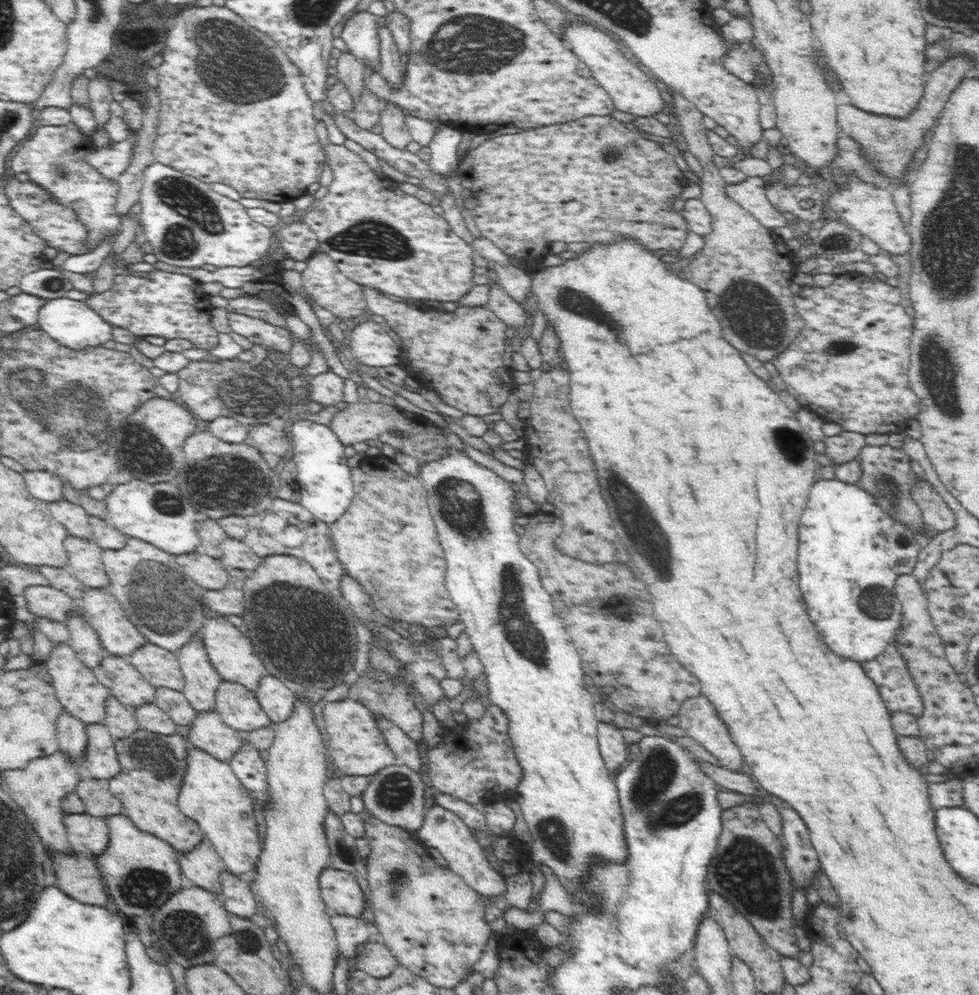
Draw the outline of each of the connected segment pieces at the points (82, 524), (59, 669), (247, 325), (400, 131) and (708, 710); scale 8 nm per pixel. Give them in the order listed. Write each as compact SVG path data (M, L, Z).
M63 498L48 503L52 516L60 526L64 526L68 535L94 541L89 515L78 503L66 501Z
M53 643L48 659L44 661L48 674L52 679L57 699L68 713L80 719L86 725L102 723L105 720L105 702L109 690L96 678L93 669L86 667L78 658L76 651L64 643Z
M229 312L227 320L231 331L245 336L252 344L271 348L280 352L290 352L292 335L282 326L274 326L262 319Z
M390 100L382 105L379 112L379 124L381 126L381 135L390 143L390 145L398 149L406 149L408 143L413 140L408 129L405 128L406 114L400 107Z
M704 696L687 698L679 706L679 726L712 754L722 768L732 772L745 769L740 748L731 739L728 727L718 716L714 705Z

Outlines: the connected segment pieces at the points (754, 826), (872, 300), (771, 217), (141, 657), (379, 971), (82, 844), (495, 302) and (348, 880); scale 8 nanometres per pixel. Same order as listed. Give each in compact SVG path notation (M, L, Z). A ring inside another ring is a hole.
M752 799L722 810L721 821L722 832L708 865L706 889L720 894L779 954L798 959L797 930L790 914L790 873L781 857L782 840L770 834L761 820L758 803Z
M857 273L832 277L825 287L814 285L801 288L793 299L805 325L791 345L772 359L779 372L778 384L784 384L802 408L818 414L825 421L841 425L843 431L883 435L888 432L880 422L884 418L902 418L906 412L906 421L916 419L920 402L908 378L912 362L913 317L900 304L905 295L904 291L888 285L886 281L872 282ZM874 422L878 422L881 428L868 428Z
M752 175L738 184L725 183L722 189L739 206L748 210L766 228L782 228L792 225L782 213L770 205L765 193L766 180L764 176Z
M147 641L126 659L142 673L154 689L170 688L181 692L184 689L184 675L176 653L170 653Z
M370 939L366 943L367 951L362 957L360 968L374 978L384 978L399 966L392 952L379 939Z
M87 813L66 814L63 822L74 852L96 857L106 850L109 841L109 828L104 817Z
M493 282L488 301L484 306L504 321L507 327L517 329L524 326L527 317L525 311L520 307L520 303L516 302L499 283Z
M328 867L320 873L322 901L332 914L362 916L366 909L365 896L351 872Z

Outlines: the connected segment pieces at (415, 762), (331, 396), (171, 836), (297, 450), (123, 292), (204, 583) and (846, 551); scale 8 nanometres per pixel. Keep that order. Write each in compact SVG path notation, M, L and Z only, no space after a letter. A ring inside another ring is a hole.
M376 715L375 721L388 746L394 751L399 763L410 767L416 772L420 772L422 759L420 759L420 752L416 751L415 740L408 737L394 723L388 721L388 719L384 719L380 715Z
M329 370L308 379L311 391L310 400L322 404L323 408L339 405L343 402L344 379Z
M142 728L126 738L115 739L120 772L109 780L110 792L121 800L121 813L132 819L140 830L170 843L179 854L190 852L204 838L198 824L188 819L178 806L178 793L185 773L187 740L185 731L156 734Z
M293 420L288 426L287 433L291 440L291 460L298 471L297 486L301 488L301 503L307 505L318 518L330 524L346 512L354 496L351 469L348 467L348 457L344 453L346 446L340 443L330 426L308 420Z
M153 269L147 272L146 276L135 276L130 272L118 271L113 278L113 284L109 290L101 293L94 292L90 295L85 303L96 311L110 326L118 326L118 328L126 328L130 330L132 334L136 336L158 336L165 338L166 340L172 340L172 338L186 338L193 342L194 348L200 348L202 350L210 350L218 344L217 338L218 332L216 330L208 330L206 324L208 324L208 317L210 317L209 310L200 310L200 312L194 312L194 308L200 308L200 306L190 306L192 304L192 298L194 298L194 290L198 290L198 282L188 277L185 274L179 274L174 272L166 272L158 269Z
M197 550L194 554L181 554L177 557L177 563L185 576L203 589L218 590L227 585L230 574L222 566L220 559L200 554Z
M838 479L833 480L818 480L814 481L812 490L810 490L810 498L808 498L808 506L802 513L800 519L800 550L798 550L798 572L800 572L800 590L804 594L804 602L808 606L808 614L810 614L810 620L816 624L818 632L822 634L824 643L830 648L830 651L862 664L864 661L872 660L879 654L884 652L884 649L889 643L892 643L901 621L901 605L898 605L896 596L896 578L900 574L912 574L916 562L918 562L918 554L923 545L921 537L910 529L910 527L892 519L884 509L876 503L874 495L870 495L867 491L864 491L860 484L852 484L842 482Z

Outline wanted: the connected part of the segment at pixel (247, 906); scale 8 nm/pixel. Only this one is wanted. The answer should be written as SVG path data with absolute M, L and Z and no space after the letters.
M224 870L220 873L221 890L217 898L223 903L228 914L250 920L257 912L257 900L250 884L242 882L237 875Z

